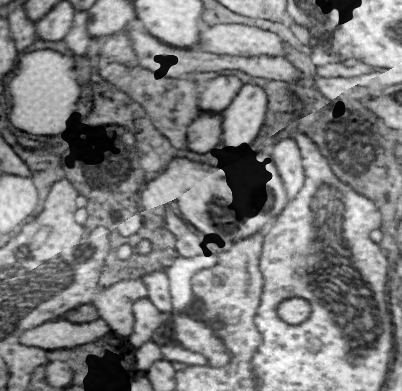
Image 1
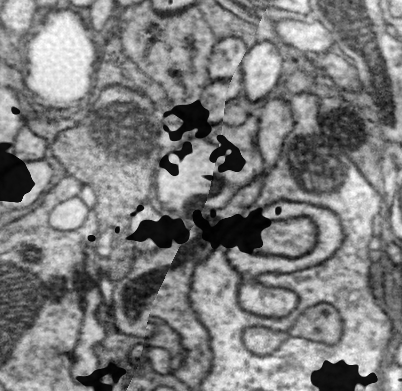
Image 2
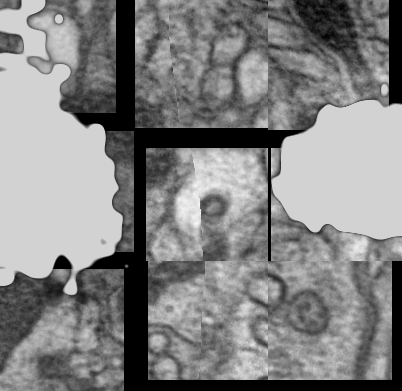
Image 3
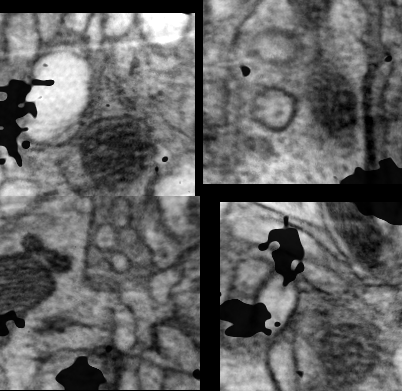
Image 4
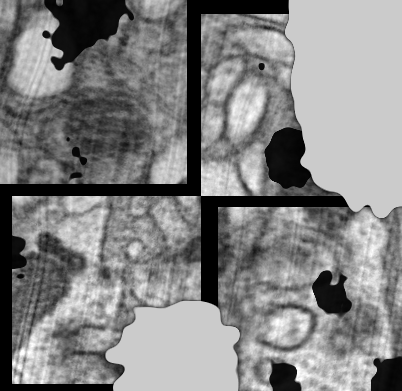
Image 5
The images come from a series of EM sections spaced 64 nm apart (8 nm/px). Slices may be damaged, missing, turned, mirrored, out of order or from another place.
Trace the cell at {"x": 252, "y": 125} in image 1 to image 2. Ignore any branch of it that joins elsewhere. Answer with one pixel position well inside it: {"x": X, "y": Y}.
{"x": 260, "y": 69}

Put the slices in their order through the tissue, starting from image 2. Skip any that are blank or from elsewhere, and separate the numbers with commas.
2, 3, 5, 4, 1

